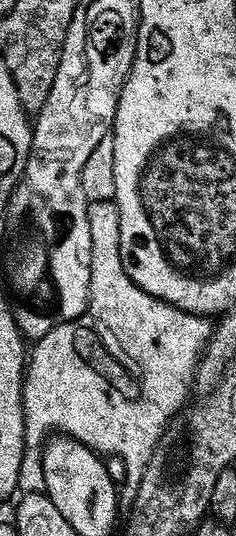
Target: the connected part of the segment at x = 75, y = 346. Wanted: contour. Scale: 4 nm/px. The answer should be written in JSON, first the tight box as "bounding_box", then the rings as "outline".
{"bounding_box":[17,200,211,493],"outline":[[[90,200],[87,223],[91,230],[89,304],[83,315],[55,326],[55,330],[36,340],[25,365],[21,390],[25,449],[23,462],[19,462],[17,483],[22,493],[45,491],[41,449],[54,430],[87,445],[102,457],[123,458],[128,483],[136,486],[153,448],[165,432],[166,424],[181,411],[190,395],[197,365],[211,335],[211,324],[206,317],[171,306],[166,300],[147,294],[131,282],[127,270],[123,270],[119,254],[119,210],[116,200]]]}

